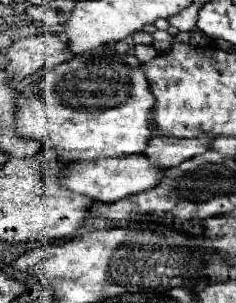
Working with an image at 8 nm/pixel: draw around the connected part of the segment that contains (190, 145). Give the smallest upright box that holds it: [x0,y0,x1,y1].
[140,136,212,168]

